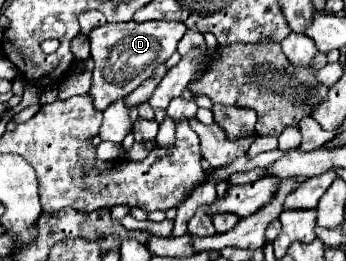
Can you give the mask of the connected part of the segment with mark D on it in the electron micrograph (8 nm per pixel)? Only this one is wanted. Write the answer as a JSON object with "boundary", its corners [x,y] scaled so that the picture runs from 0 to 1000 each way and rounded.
{"boundary":[[[350,84],[350,92],[298,92],[257,123],[263,215],[275,230],[263,368],[280,421],[303,421],[321,391],[350,368],[379,360],[425,291],[442,284],[454,245],[483,238],[483,222],[512,192],[512,161],[540,123],[535,92],[512,84]]]}

